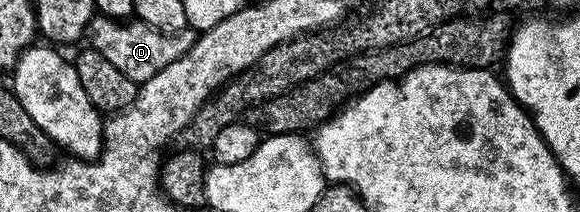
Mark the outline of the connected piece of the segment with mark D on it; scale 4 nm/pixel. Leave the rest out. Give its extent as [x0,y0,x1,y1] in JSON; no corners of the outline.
[88,17,198,85]

